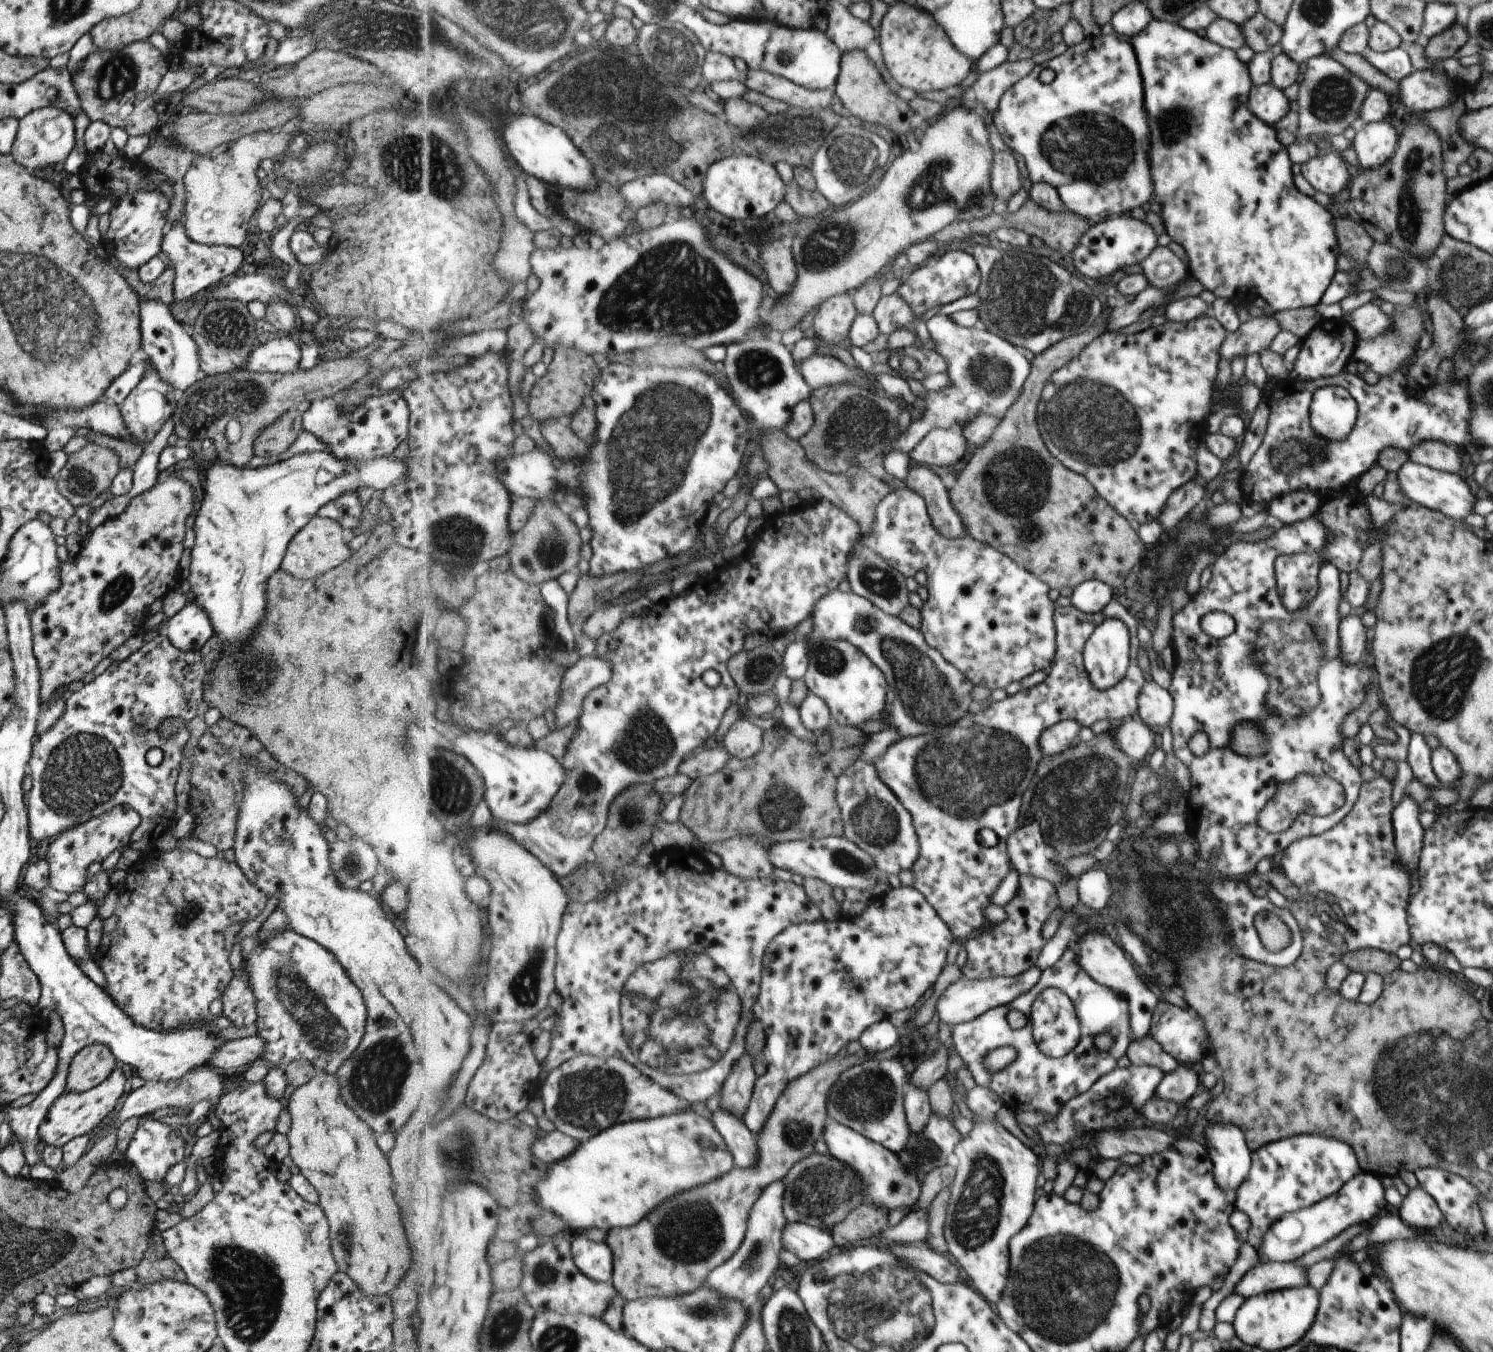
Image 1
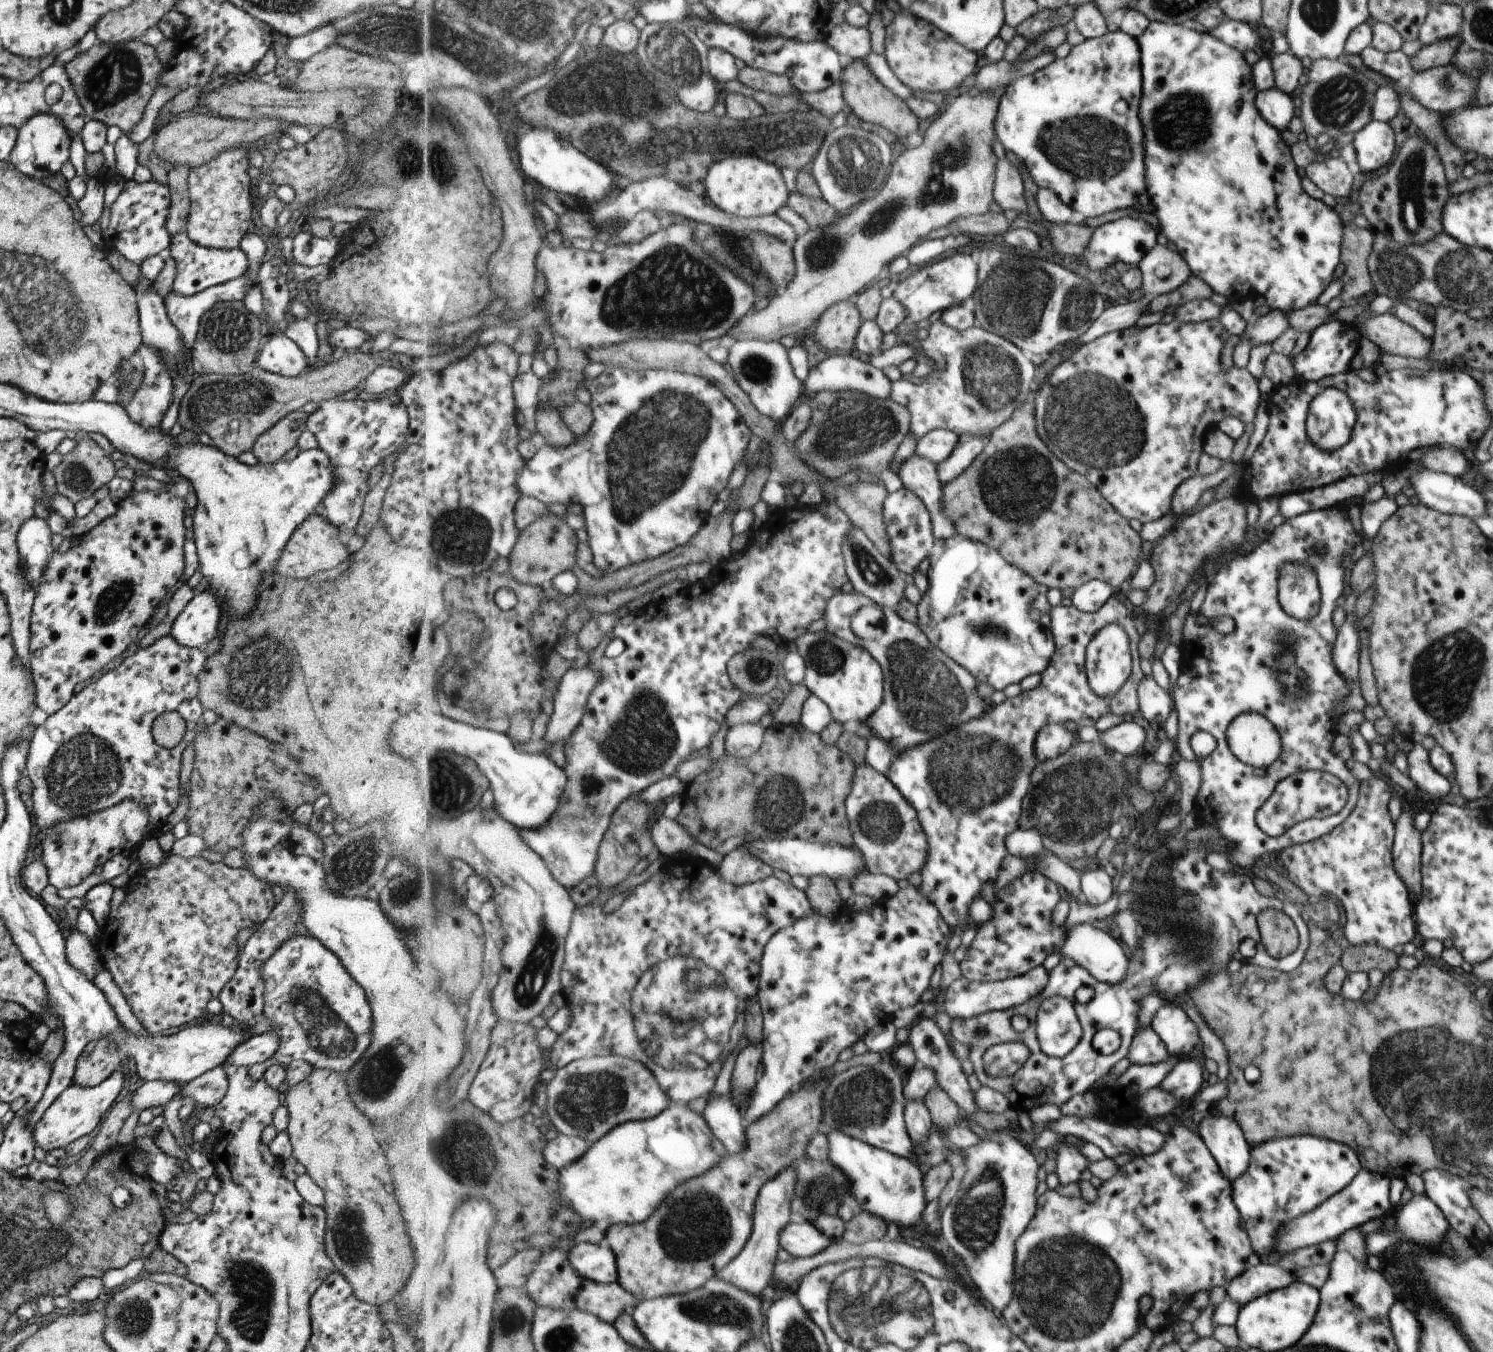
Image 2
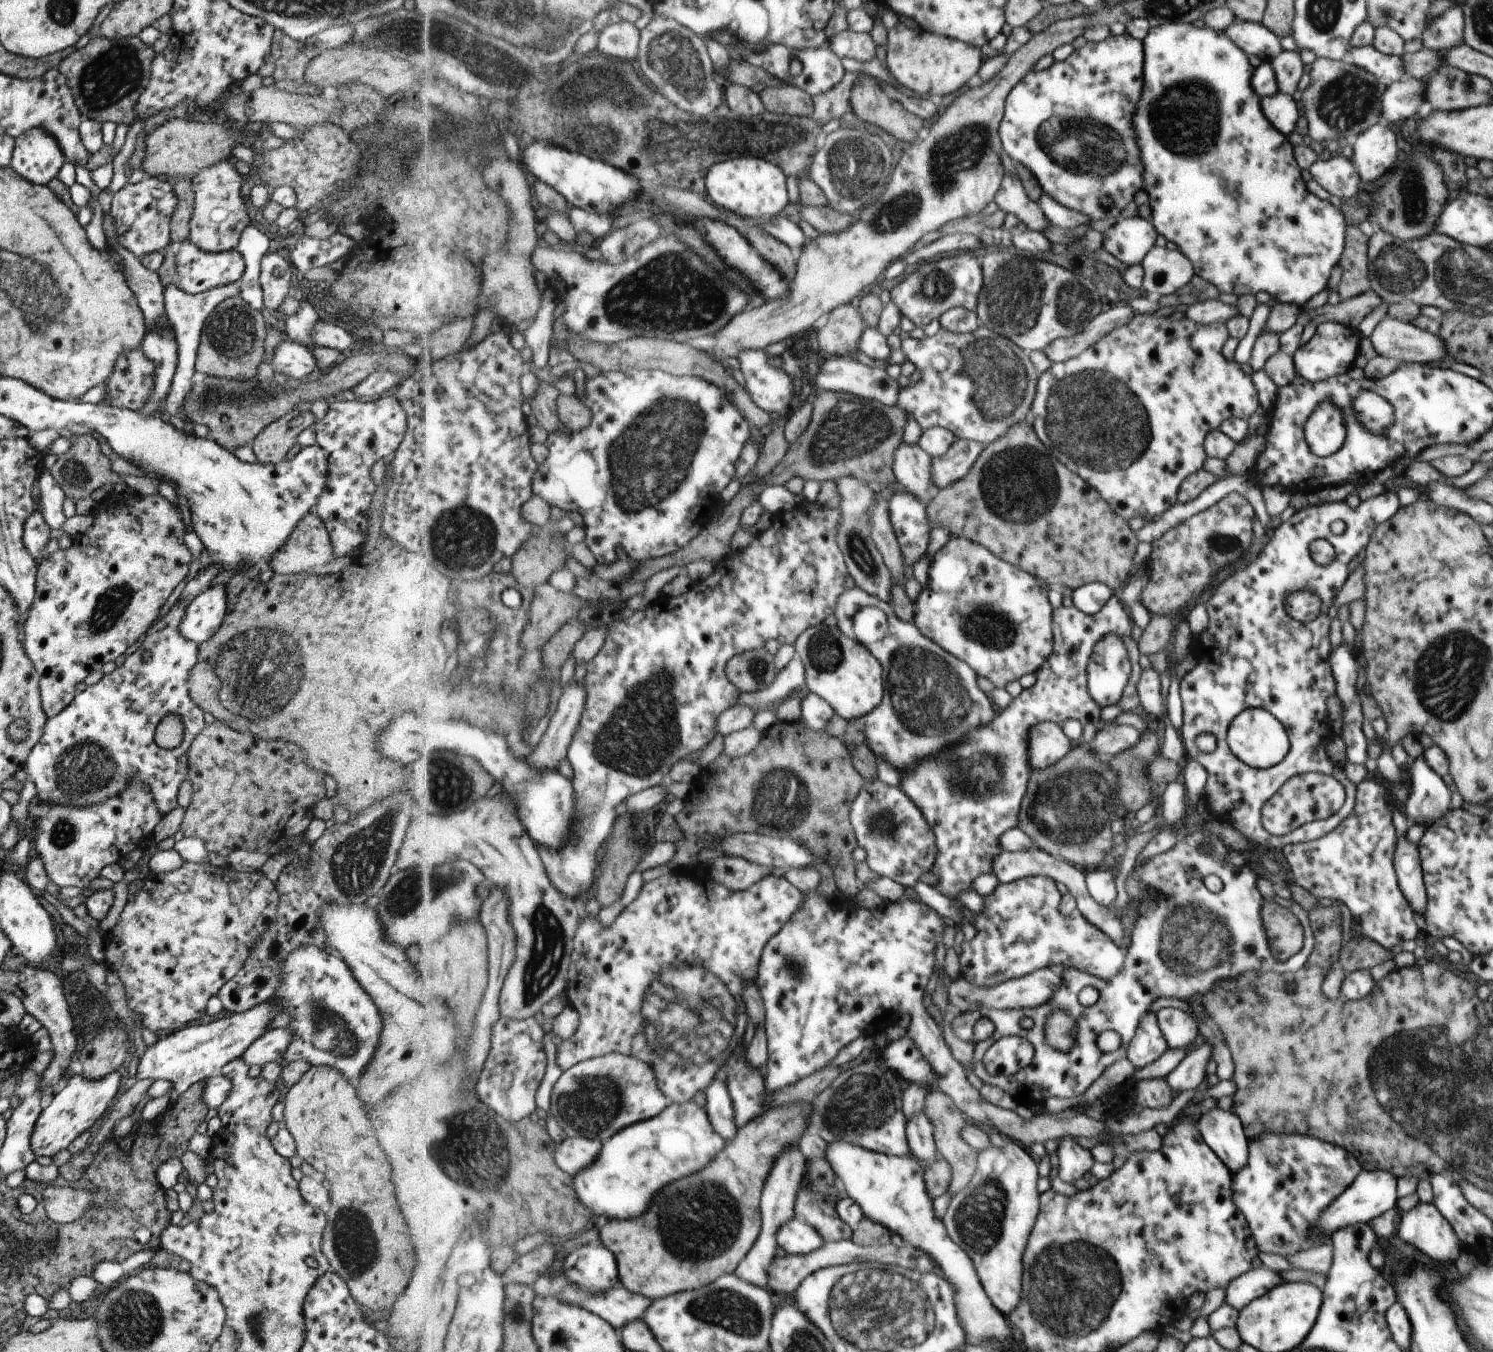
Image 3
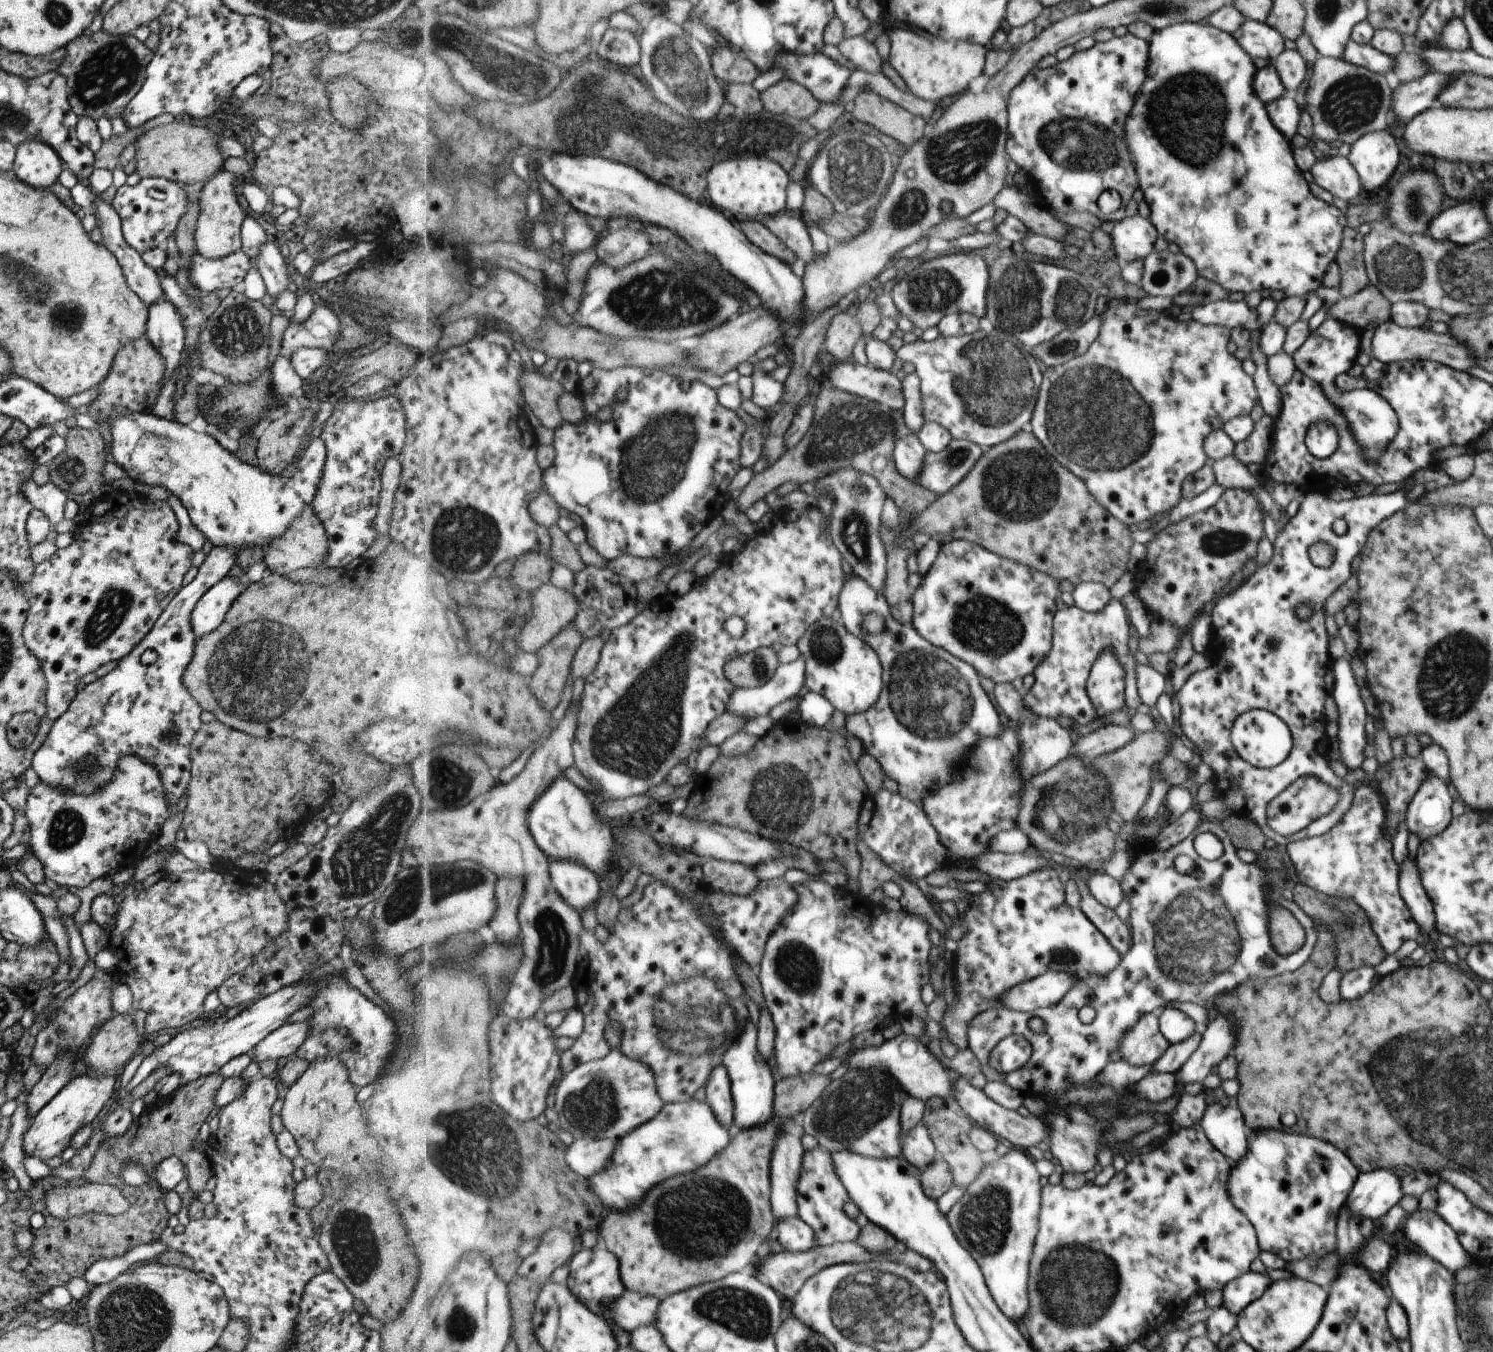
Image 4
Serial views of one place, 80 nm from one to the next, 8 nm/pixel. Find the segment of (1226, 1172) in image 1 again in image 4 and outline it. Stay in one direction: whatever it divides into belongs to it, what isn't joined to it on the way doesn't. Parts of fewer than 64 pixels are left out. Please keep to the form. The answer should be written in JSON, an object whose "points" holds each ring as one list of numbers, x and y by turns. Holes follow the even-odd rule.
{"points":[[1217,1102,1210,1104,1205,1116,1199,1122,1209,1141,1235,1164,1240,1164,1249,1150,1246,1148,1246,1134,1244,1134,1246,1126,1242,1120,1242,1113,1232,1104,1223,1106]]}

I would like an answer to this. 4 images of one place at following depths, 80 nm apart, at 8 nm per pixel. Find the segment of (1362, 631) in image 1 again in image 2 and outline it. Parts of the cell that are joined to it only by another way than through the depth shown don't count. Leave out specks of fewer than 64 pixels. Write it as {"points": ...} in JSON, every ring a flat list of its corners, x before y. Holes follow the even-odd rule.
{"points":[[1345,622,1338,629,1332,649,1332,662,1343,678,1354,686,1359,680,1359,638,1354,623]]}

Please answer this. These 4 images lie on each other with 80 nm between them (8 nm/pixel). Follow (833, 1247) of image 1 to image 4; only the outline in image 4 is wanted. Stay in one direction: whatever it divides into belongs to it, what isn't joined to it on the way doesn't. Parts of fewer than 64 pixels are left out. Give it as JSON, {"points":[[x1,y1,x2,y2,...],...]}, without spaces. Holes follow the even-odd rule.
{"points":[[800,1215,778,1220,776,1237,785,1250,804,1252,812,1250,817,1244,817,1230]]}

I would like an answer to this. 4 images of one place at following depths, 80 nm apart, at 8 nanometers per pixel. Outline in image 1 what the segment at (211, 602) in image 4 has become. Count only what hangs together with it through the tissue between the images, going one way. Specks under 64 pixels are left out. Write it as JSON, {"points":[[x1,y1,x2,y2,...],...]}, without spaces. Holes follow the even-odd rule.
{"points":[[193,599,168,621,164,634,177,649,200,651,215,632,210,615]]}

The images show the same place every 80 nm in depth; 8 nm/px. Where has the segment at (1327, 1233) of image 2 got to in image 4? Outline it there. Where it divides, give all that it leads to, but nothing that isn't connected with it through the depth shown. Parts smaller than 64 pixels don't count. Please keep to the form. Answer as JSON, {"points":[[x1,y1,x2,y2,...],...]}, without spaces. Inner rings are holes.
{"points":[[1387,1168,1361,1173,1342,1206,1342,1212,1372,1220,1384,1216,1405,1195,1401,1180,1394,1171]]}

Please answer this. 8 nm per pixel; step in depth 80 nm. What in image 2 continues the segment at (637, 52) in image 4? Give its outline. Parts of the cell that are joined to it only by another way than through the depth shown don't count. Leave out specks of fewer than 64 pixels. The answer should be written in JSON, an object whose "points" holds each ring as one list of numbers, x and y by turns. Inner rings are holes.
{"points":[[617,20,605,31,601,45,612,49,613,52,630,54,637,51,641,45,642,31,632,21]]}

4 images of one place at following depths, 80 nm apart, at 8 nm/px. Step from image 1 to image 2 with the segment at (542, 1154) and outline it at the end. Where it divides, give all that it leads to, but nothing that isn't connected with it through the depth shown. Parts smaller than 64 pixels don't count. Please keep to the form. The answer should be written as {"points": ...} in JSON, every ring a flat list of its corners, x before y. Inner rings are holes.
{"points":[[560,1134,551,1140,545,1150,545,1157,560,1170,578,1162,589,1150,591,1144,582,1137]]}

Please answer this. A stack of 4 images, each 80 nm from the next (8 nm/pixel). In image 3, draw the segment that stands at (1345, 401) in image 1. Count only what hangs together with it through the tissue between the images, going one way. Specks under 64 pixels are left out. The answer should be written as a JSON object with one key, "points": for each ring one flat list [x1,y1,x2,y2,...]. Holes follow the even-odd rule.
{"points":[[1324,401,1317,406,1305,429,1305,439,1312,451,1320,456,1335,453,1345,441,1343,410,1335,402]]}

